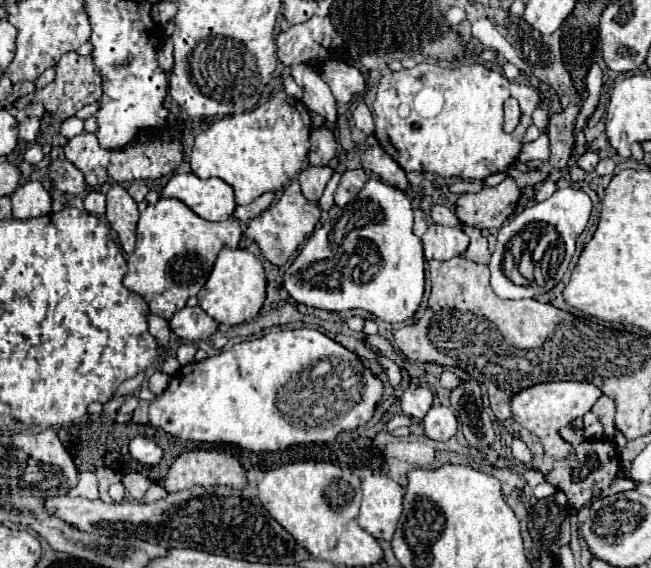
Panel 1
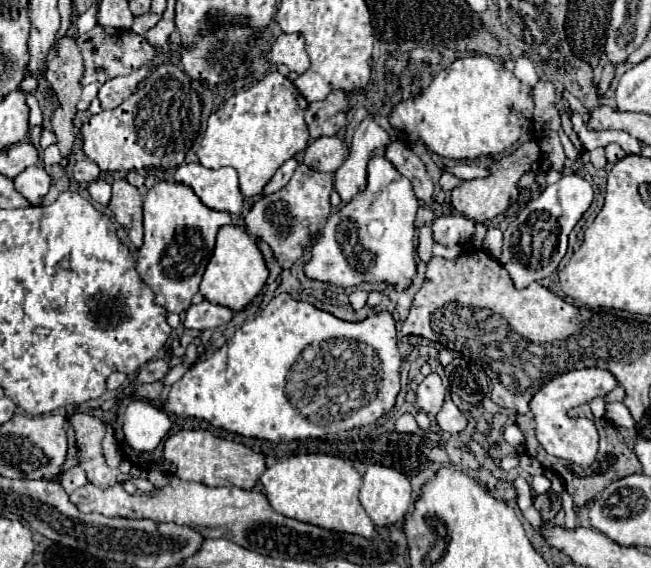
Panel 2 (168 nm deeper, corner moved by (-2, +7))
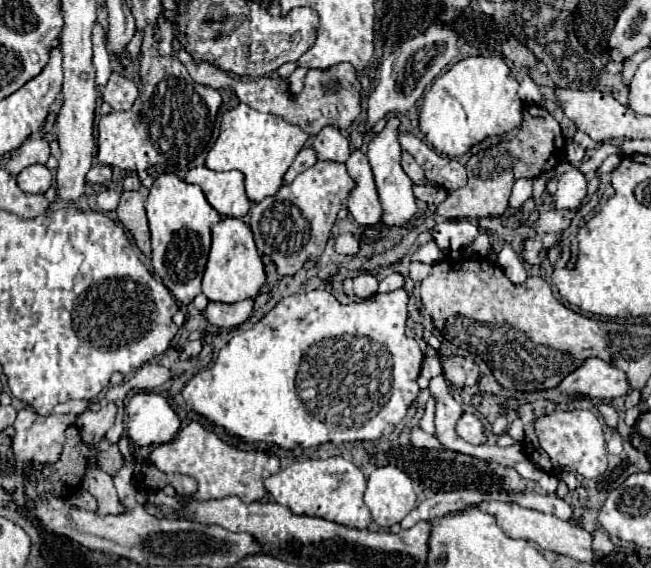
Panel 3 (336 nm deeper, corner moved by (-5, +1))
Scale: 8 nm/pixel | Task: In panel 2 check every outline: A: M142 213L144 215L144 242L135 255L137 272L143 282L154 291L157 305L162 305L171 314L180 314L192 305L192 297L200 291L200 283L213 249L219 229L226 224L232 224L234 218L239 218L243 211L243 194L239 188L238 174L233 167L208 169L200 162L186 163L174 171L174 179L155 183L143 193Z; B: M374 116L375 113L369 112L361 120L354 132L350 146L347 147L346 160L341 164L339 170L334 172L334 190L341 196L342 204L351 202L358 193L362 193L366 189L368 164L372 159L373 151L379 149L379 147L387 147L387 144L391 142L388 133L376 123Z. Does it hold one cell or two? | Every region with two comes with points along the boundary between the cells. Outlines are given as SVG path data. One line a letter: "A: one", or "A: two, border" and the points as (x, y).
A: two, border (173, 180), (186, 184), (206, 206), (228, 212), (233, 218)
B: one

